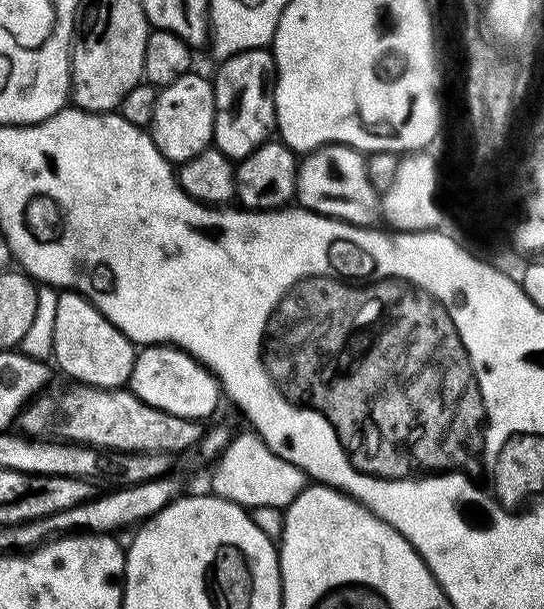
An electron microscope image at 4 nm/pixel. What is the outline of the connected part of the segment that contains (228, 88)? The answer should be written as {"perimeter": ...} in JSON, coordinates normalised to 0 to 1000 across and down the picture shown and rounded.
{"perimeter":[[[494,79],[458,80],[414,95],[401,122],[392,122],[393,228],[392,243],[425,261],[454,258],[474,238],[498,230],[511,197],[504,167],[507,115],[504,90]]]}

